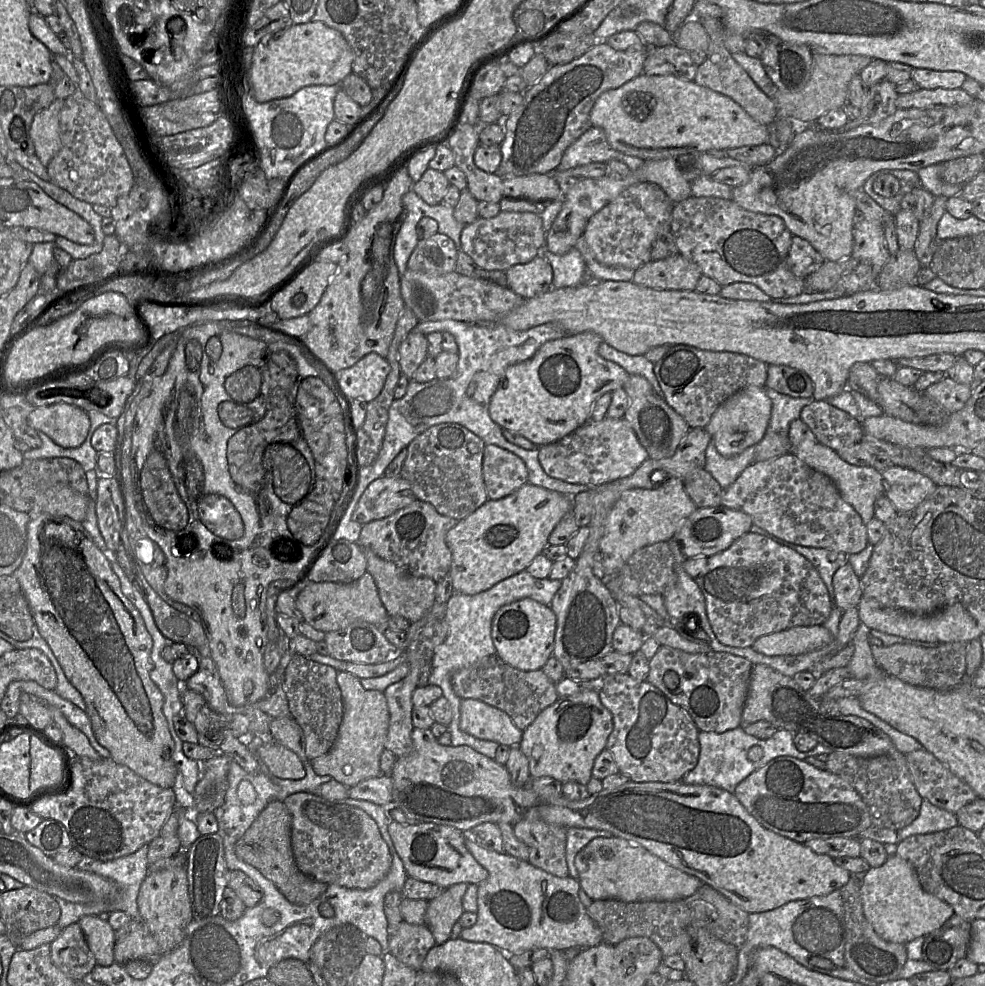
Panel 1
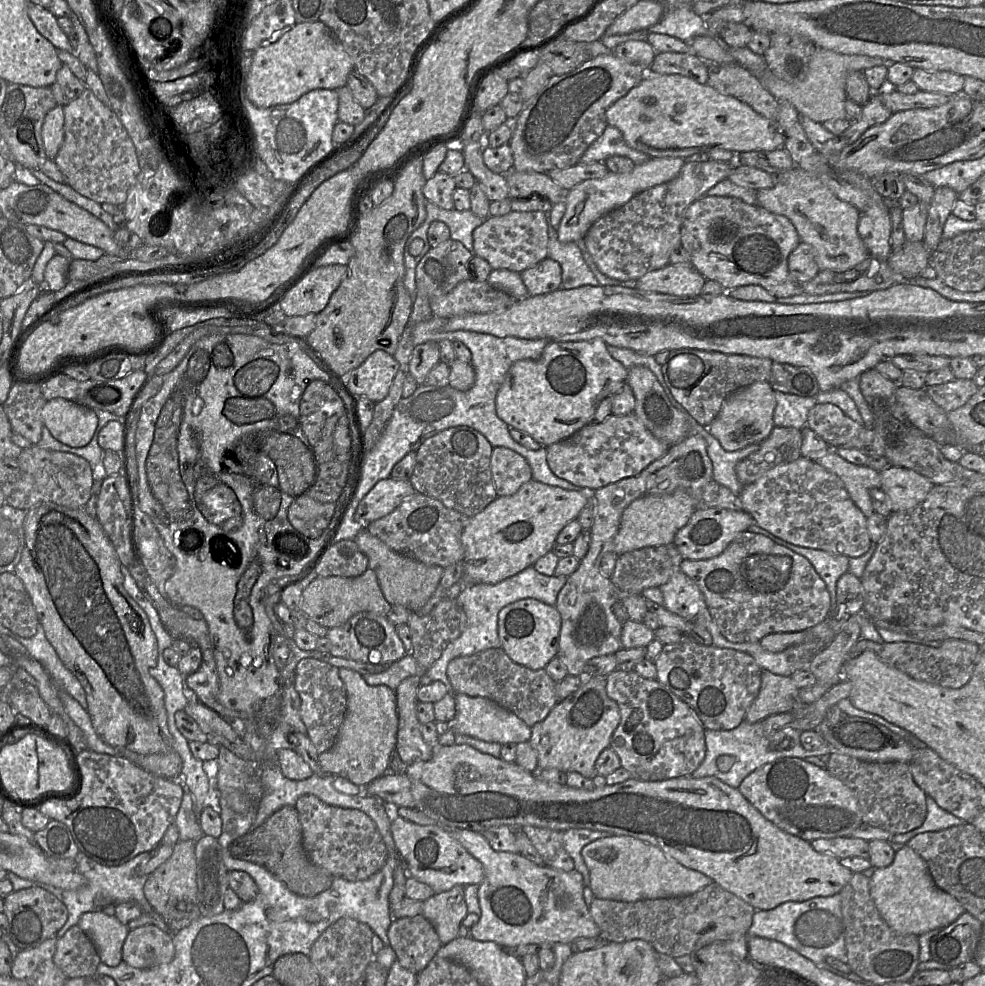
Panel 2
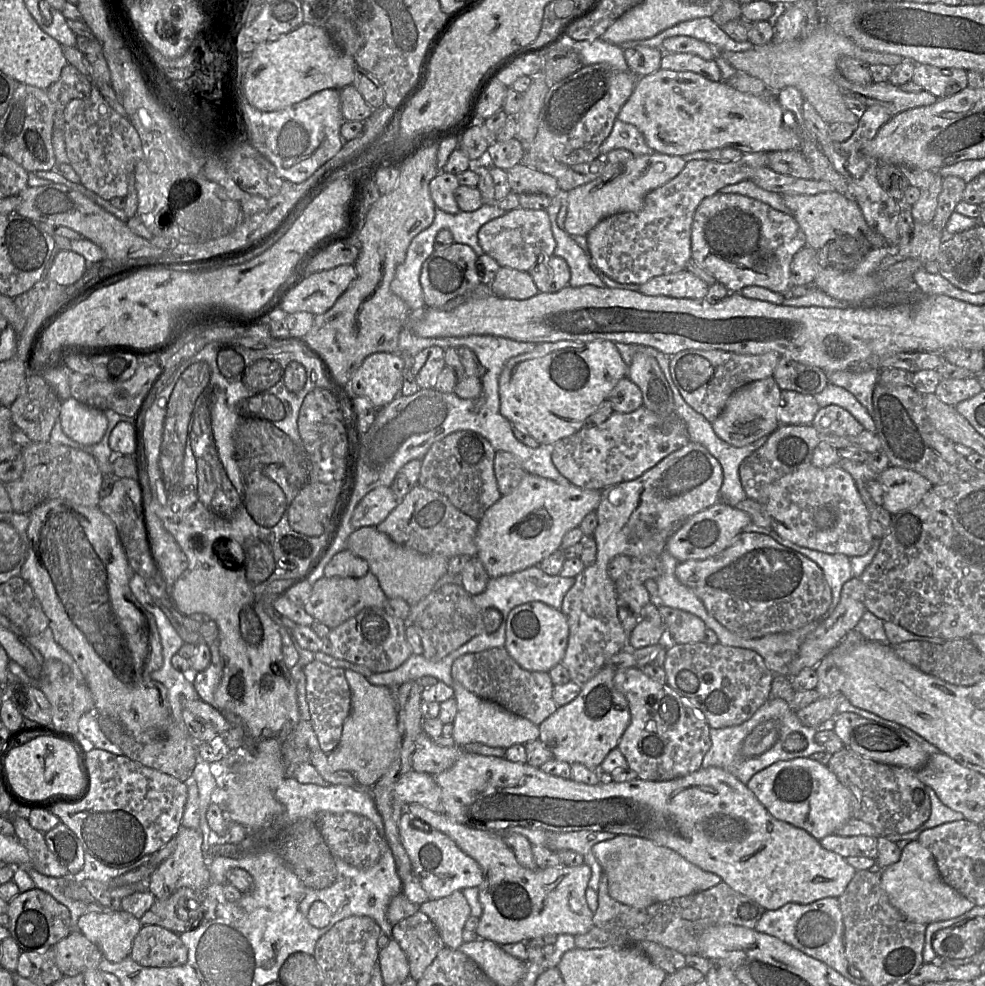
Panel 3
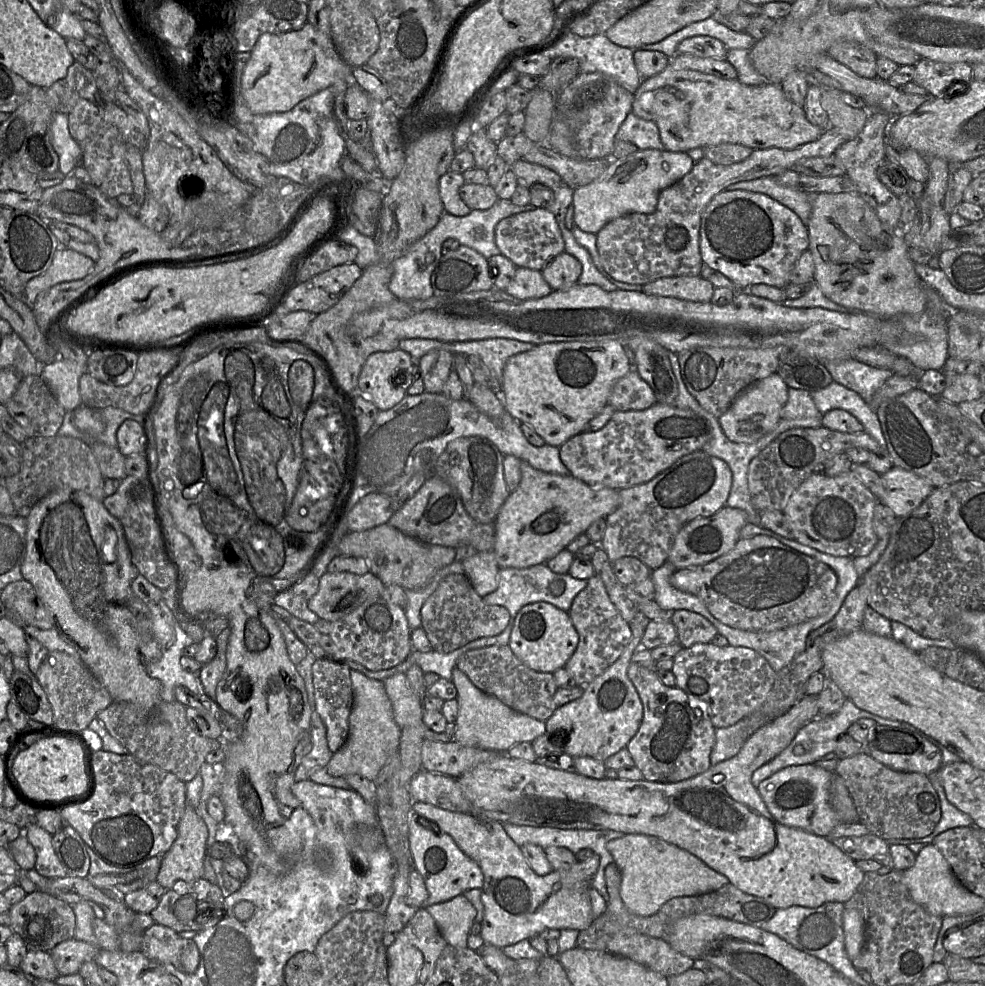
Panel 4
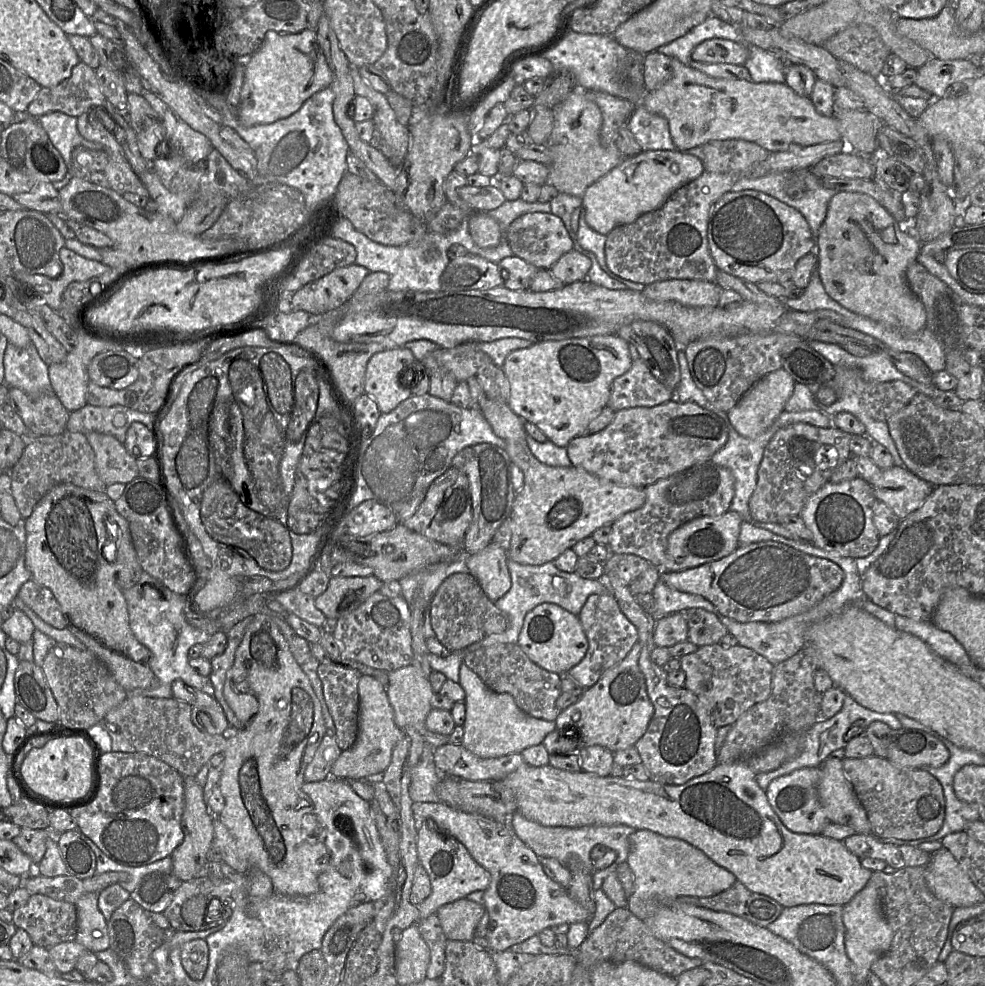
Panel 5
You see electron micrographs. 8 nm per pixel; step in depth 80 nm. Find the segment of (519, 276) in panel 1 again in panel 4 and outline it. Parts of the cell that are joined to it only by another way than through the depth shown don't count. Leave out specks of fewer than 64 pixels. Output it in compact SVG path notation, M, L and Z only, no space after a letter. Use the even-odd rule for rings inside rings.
M566 252L556 256L541 270L544 280L553 291L566 290L575 285L581 272L581 262Z

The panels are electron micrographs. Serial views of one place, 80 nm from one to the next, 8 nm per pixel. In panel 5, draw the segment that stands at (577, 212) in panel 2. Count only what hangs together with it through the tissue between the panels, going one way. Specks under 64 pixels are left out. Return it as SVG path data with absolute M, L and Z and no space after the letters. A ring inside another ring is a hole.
M678 150L643 151L633 157L625 157L617 167L585 191L581 207L585 212L585 220L594 231L607 235L617 226L633 223L640 216L660 209L673 192L698 178L704 171L704 165L697 157Z

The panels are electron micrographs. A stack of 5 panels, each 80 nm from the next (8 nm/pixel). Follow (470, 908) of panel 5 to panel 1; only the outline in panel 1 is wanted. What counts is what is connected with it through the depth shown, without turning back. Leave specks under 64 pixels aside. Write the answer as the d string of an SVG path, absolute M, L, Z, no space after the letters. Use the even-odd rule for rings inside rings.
M454 884L428 902L426 925L431 930L436 944L443 944L451 938L453 926L465 912L462 899L469 885Z

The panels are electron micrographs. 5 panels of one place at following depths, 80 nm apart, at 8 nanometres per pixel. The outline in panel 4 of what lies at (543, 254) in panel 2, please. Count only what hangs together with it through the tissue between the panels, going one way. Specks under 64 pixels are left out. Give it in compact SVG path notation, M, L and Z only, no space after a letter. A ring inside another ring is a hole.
M542 208L521 212L499 221L495 227L495 244L500 254L517 267L539 271L565 252L565 243L555 215Z

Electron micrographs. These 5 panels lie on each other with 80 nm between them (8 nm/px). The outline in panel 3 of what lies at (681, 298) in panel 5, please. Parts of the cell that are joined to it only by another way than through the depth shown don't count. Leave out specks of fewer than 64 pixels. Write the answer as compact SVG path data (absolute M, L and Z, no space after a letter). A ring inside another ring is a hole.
M686 270L656 276L639 286L644 295L690 299L704 299L708 289L704 280Z

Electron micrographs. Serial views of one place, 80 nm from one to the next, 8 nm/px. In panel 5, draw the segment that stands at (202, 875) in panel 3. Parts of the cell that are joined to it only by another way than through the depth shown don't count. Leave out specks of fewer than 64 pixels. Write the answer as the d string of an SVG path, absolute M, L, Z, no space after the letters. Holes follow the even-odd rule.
M184 777L184 810L181 819L181 828L184 834L183 841L171 854L172 874L183 881L197 876L200 868L207 862L207 852L214 838L213 815L203 797L203 786L194 777Z

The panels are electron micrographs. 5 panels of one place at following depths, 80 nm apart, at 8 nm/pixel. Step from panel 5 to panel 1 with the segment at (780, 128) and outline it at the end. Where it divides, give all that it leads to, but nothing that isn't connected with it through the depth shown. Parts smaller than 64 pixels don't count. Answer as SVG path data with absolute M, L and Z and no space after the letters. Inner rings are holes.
M641 74L617 89L602 93L591 113L592 127L601 128L611 148L644 161L677 158L682 154L707 153L711 150L728 150L743 146L768 144L767 125L755 121L731 98L709 88L673 75L648 76Z

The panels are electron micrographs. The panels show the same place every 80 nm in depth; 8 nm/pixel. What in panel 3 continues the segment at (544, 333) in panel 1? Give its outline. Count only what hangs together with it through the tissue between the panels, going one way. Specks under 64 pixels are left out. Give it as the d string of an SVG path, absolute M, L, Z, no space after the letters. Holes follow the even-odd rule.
M410 310L409 320L399 334L399 352L415 356L430 346L440 346L443 349L467 347L475 353L484 368L484 374L480 379L482 393L475 399L462 399L454 392L442 393L433 388L421 388L409 396L399 394L391 403L378 409L374 422L363 434L360 442L355 489L344 515L352 513L354 507L377 487L391 487L398 471L410 460L422 459L434 442L463 430L480 434L489 441L496 452L513 454L529 474L553 480L560 485L571 484L554 466L551 459L552 446L525 446L514 437L512 424L499 411L498 385L504 365L513 357L533 351L537 345L493 335L420 337L412 331L410 325L422 316L423 310Z

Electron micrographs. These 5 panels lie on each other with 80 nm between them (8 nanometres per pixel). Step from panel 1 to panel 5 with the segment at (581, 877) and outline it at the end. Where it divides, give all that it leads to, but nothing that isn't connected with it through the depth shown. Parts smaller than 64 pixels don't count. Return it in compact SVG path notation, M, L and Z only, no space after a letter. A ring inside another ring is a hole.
M636 830L629 838L629 853L626 863L633 878L633 894L642 901L669 903L679 897L711 897L735 882L736 877L720 867L701 850L676 838L661 836L649 830Z

